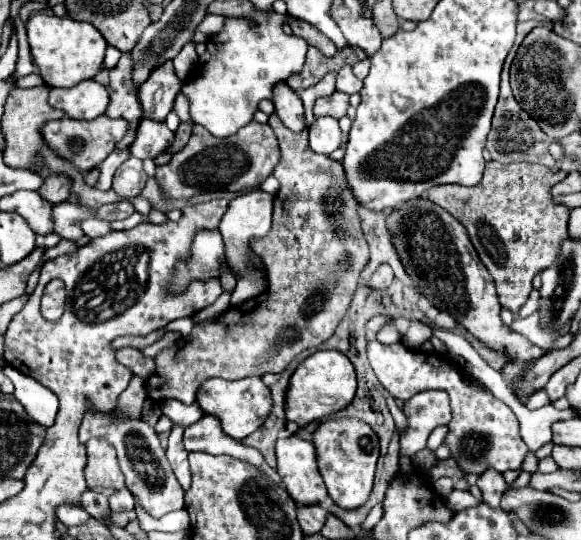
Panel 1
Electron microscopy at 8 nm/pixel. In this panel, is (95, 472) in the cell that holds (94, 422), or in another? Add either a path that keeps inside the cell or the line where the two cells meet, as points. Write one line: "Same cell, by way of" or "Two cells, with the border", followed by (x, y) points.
Two cells, with the border (86, 445), (86, 443), (91, 438), (104, 438), (107, 439), (115, 447), (119, 468), (121, 469), (121, 472), (123, 472), (124, 474), (125, 487)

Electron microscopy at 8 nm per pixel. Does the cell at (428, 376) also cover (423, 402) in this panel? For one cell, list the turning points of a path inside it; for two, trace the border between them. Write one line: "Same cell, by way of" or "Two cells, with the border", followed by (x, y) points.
Two cells, with the border (402, 404), (407, 403), (415, 394), (425, 390), (437, 389), (444, 391), (444, 393), (448, 394), (452, 412), (452, 418), (448, 425)

